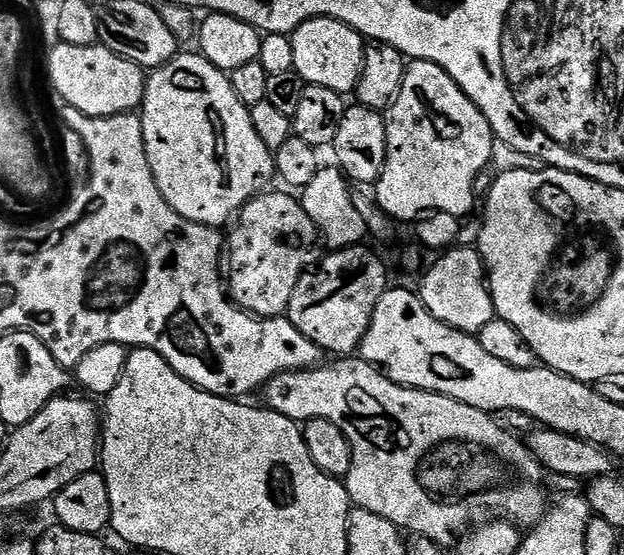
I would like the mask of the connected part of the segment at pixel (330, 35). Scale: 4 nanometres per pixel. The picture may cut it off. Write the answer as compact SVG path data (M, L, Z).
M312 17L290 36L294 47L294 72L304 80L305 85L330 87L330 91L341 95L355 94L366 48L365 38L357 29L333 17Z

